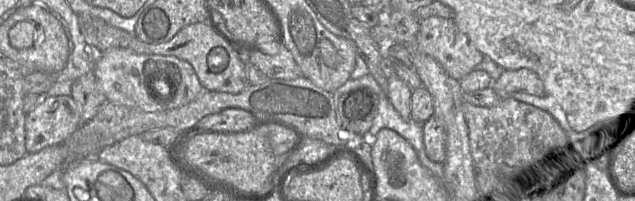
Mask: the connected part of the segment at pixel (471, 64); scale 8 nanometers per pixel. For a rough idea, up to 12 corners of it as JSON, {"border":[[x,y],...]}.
{"border":[[453,19],[420,22],[416,48],[457,81],[483,54]]}

